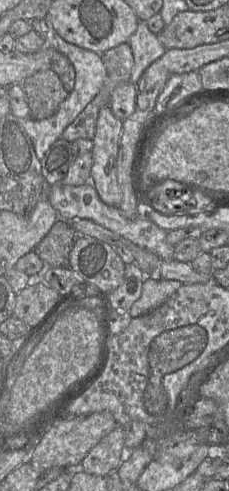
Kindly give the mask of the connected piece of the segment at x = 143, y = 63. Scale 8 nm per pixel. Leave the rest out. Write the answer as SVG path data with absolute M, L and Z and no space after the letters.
M139 20L134 34L129 38L134 58L134 66L131 72L130 82L137 85L144 71L167 50L159 41L145 21Z

